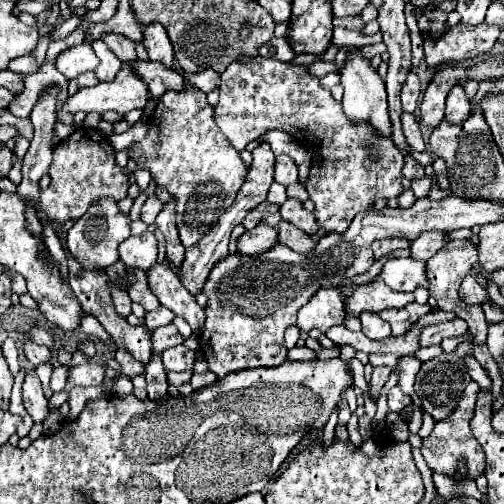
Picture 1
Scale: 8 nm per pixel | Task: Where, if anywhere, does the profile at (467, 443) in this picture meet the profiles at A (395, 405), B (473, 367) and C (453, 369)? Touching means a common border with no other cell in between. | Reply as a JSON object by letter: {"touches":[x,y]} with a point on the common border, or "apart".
{"A":"apart","B":{"touches":[477,383]},"C":{"touches":[456,405]}}

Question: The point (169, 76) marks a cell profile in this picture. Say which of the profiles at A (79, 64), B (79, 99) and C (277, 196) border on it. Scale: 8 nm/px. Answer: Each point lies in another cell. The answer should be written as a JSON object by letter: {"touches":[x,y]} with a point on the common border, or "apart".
{"A":"apart","B":{"touches":[139,77]},"C":"apart"}

